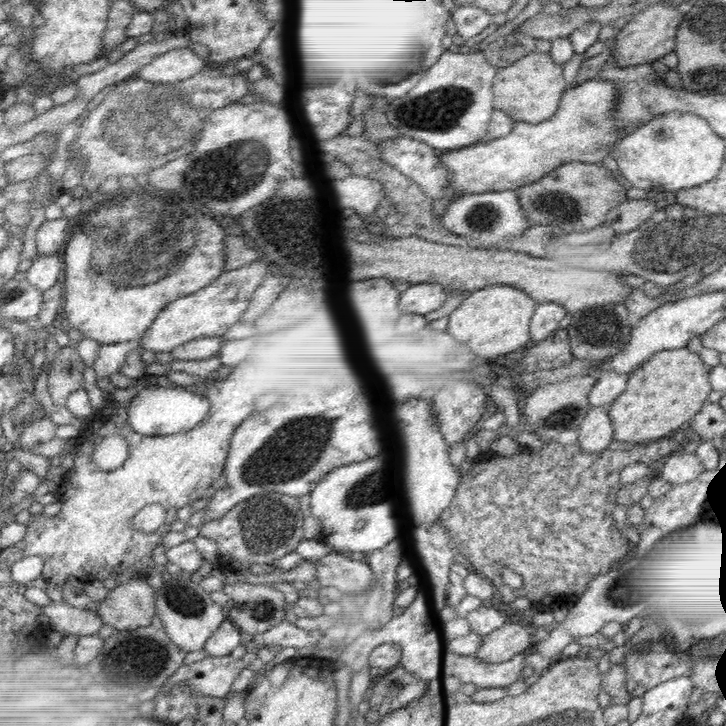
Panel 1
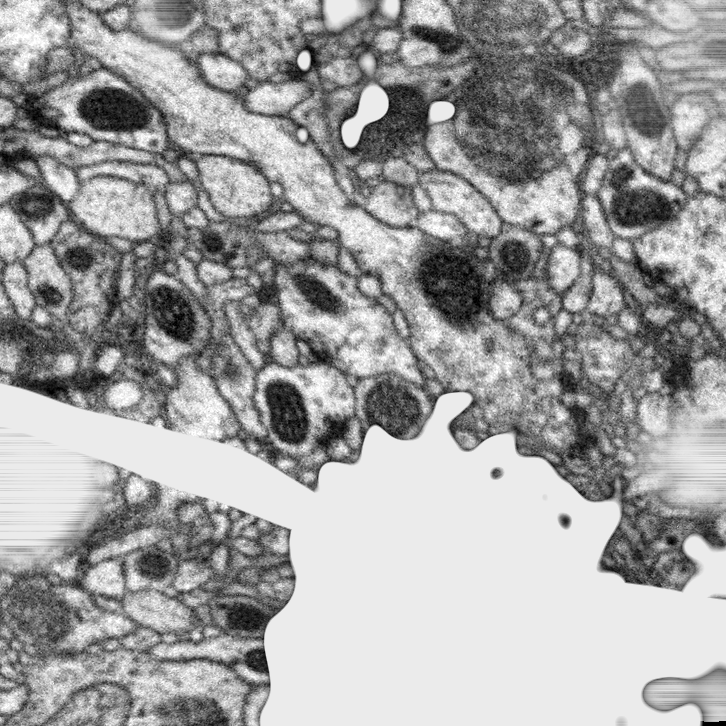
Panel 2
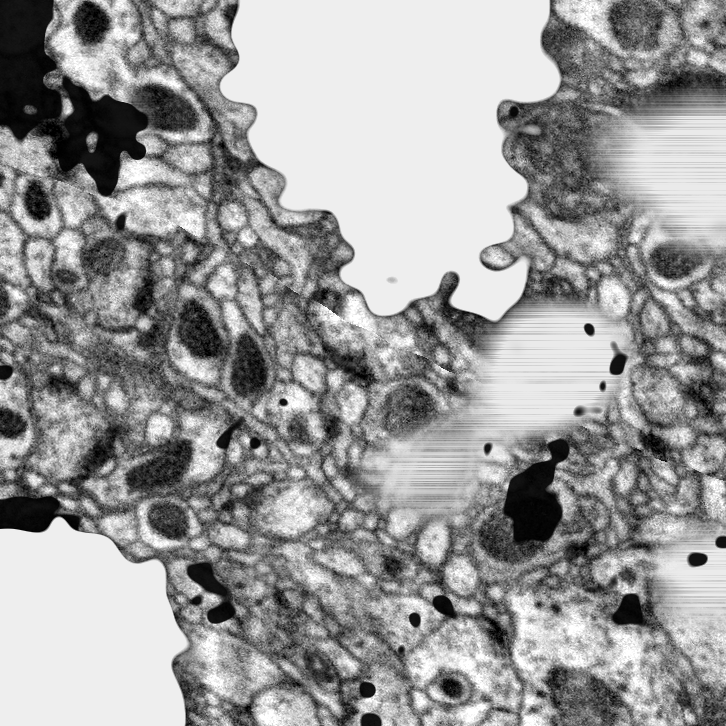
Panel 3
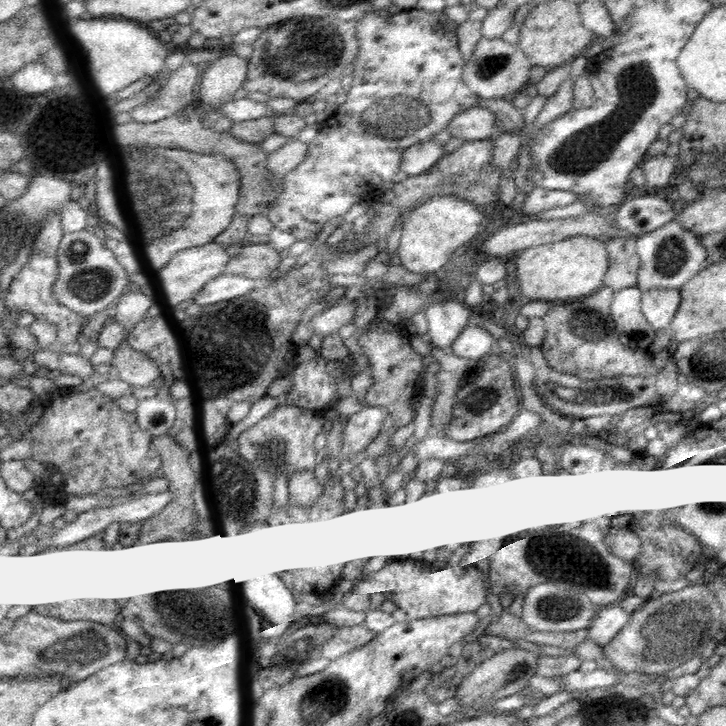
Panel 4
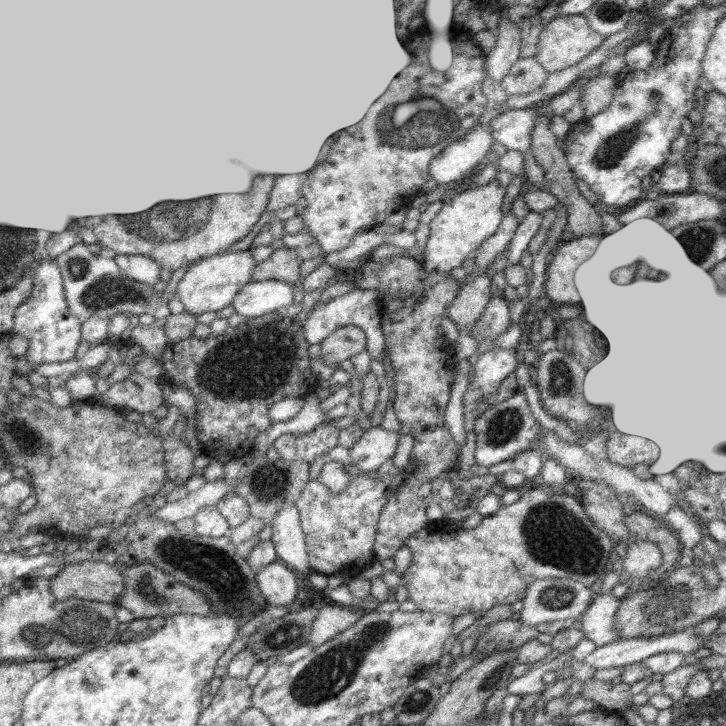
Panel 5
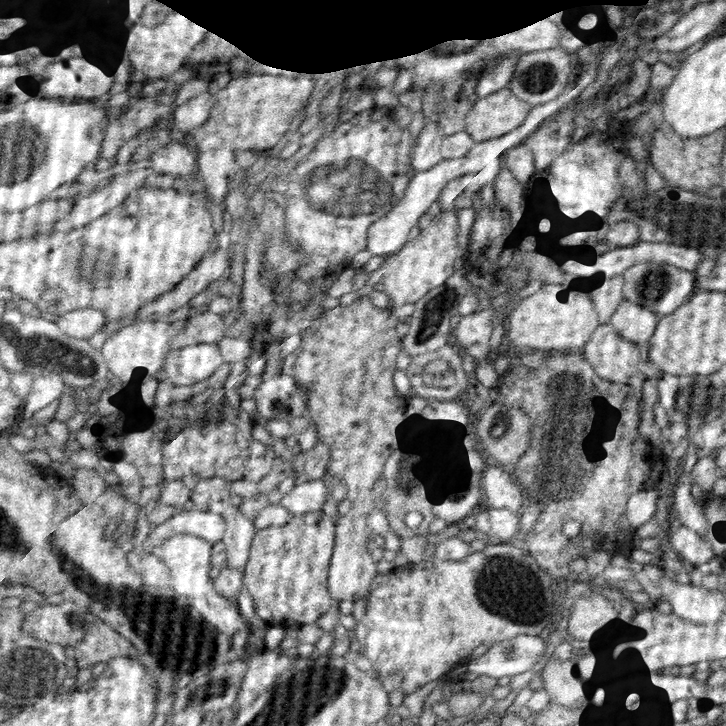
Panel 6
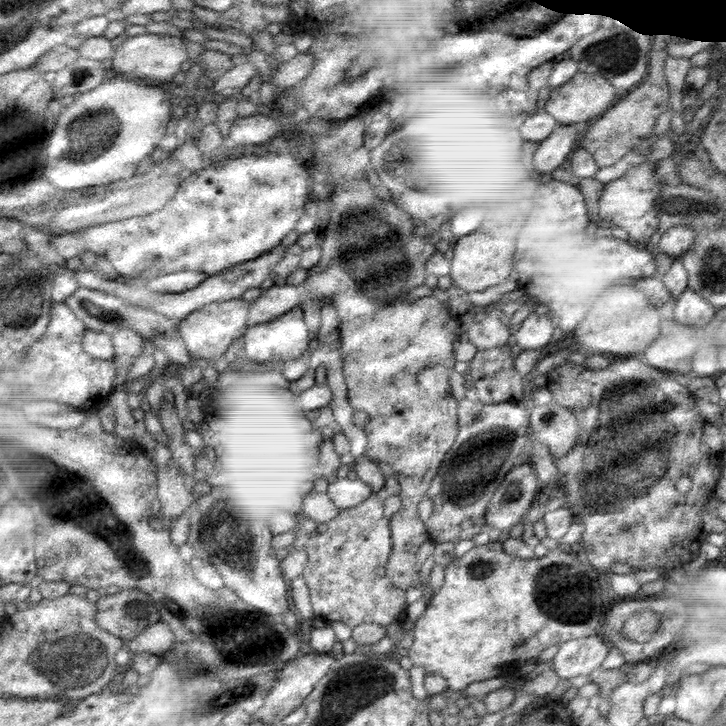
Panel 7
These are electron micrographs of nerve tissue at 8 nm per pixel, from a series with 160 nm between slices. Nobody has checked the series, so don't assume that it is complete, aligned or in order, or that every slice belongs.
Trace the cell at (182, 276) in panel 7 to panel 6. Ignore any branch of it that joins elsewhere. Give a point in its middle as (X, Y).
(82, 324)

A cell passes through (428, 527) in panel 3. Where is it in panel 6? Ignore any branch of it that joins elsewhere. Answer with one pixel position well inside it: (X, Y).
(187, 557)

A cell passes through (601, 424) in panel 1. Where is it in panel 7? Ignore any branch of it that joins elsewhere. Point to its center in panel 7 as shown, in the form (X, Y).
(690, 310)

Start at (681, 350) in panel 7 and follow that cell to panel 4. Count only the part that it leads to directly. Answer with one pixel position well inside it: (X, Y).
(634, 332)

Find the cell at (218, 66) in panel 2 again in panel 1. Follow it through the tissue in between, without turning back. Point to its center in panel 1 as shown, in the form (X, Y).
(355, 194)

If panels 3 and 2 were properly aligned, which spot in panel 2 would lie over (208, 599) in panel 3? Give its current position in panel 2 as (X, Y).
(199, 639)

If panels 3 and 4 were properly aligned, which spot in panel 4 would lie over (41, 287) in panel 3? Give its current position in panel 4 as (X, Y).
(657, 353)

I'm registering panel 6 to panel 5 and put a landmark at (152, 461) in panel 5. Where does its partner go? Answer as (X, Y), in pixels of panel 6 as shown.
(104, 506)

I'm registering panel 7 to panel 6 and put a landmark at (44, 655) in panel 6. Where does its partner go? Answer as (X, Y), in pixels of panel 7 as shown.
(97, 647)

